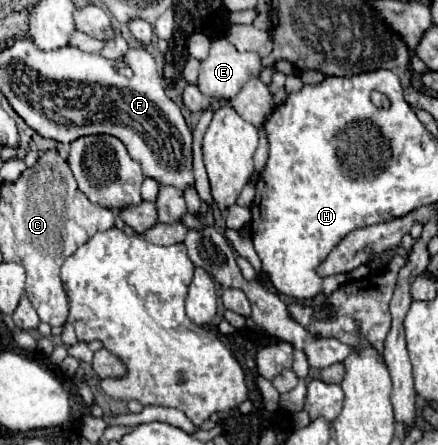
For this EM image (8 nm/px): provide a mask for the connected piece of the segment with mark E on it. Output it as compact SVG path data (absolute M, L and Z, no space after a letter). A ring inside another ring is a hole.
M226 38L214 40L210 56L200 66L198 88L202 94L230 100L252 78L260 76L262 60L256 52L238 52Z

